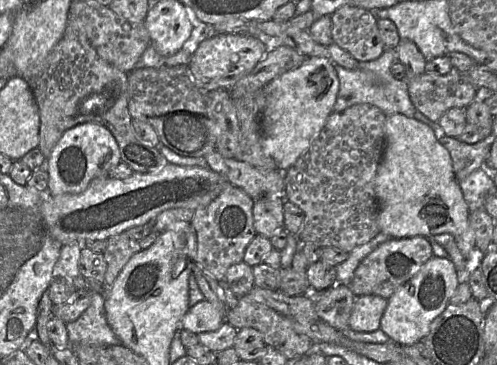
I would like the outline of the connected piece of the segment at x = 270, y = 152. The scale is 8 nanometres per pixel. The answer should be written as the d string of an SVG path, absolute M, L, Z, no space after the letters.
M308 57L299 68L273 79L263 90L262 148L266 155L275 160L279 170L286 171L308 150L324 128L330 114L334 112L334 105L339 92L339 79L330 58Z

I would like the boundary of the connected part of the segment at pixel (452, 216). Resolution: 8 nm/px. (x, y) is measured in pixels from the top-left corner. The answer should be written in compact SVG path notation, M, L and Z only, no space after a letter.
M392 114L390 116L387 116L385 121L385 148L374 181L374 191L378 204L378 225L380 232L387 234L391 237L391 239L403 239L415 236L423 236L428 238L431 236L448 233L453 236L459 250L466 260L470 252L474 248L476 248L474 231L471 228L469 221L470 212L468 209L468 205L464 199L462 190L459 186L459 182L454 174L450 154L448 150L436 138L433 129L427 124L417 120L416 118L409 118L403 114Z

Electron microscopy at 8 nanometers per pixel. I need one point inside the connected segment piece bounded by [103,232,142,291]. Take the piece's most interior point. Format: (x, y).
(121, 247)

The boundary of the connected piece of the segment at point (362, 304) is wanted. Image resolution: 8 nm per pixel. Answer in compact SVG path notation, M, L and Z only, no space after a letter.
M377 295L356 297L348 327L358 332L374 332L380 328L381 317L388 299Z

